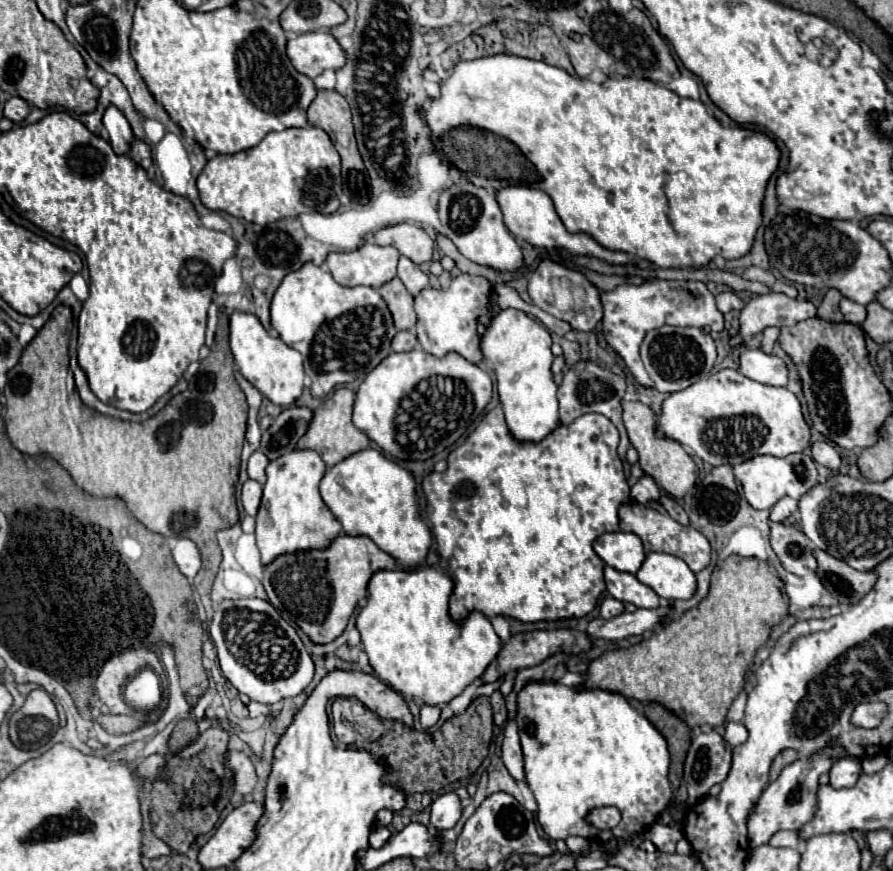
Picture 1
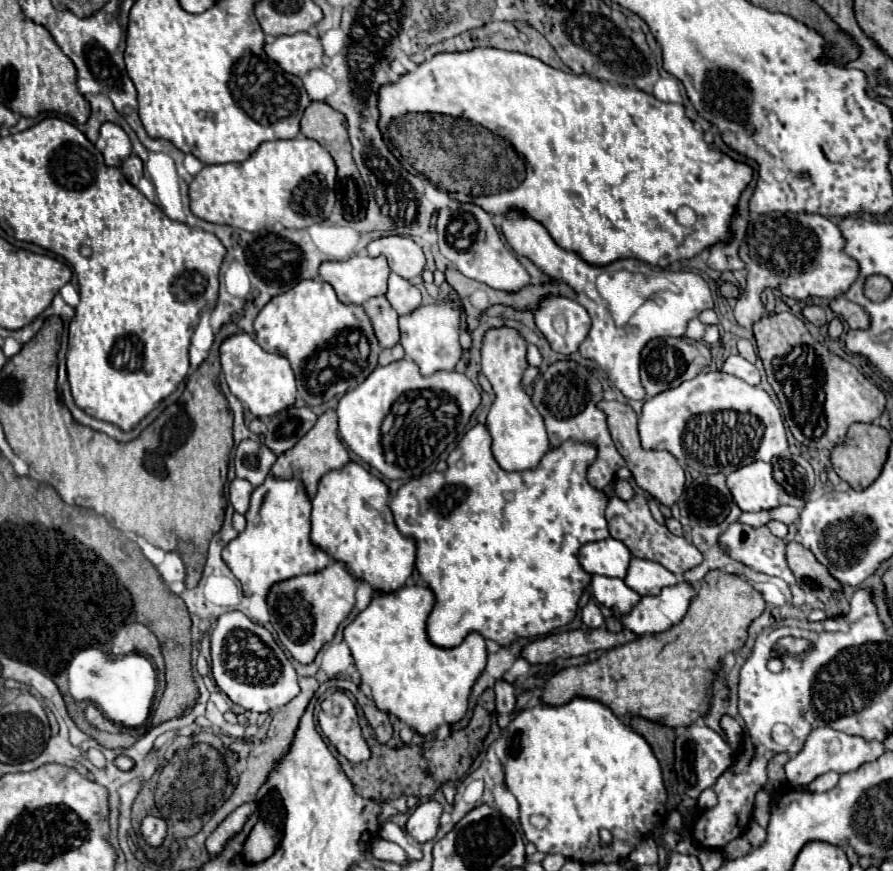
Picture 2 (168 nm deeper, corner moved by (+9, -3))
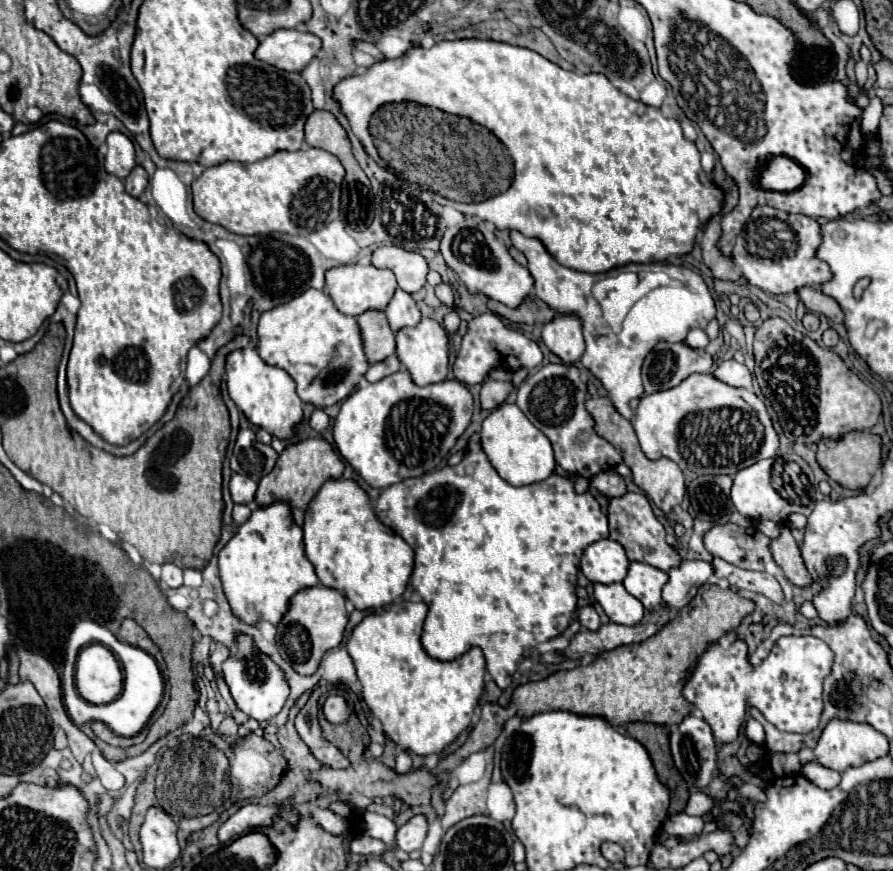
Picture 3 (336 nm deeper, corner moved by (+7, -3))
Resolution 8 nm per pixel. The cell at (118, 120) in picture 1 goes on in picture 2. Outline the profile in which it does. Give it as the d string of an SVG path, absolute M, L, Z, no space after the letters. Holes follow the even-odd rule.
M105 122L101 126L101 136L105 138L107 146L103 150L105 164L109 166L121 166L121 162L131 154L131 142L121 126L113 122Z

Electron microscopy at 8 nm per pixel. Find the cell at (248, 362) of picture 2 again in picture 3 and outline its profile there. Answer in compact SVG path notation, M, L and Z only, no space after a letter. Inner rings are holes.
M255 348L235 350L227 356L227 390L251 424L279 440L291 438L295 428L303 422L303 402L295 392L295 382L281 368L265 364Z

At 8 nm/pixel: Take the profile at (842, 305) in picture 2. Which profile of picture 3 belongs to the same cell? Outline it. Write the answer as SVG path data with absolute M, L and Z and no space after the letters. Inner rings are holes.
M803 286L797 290L797 294L809 312L827 316L829 320L833 320L837 324L843 322L843 310L839 308L839 304L835 304L835 300L831 300L829 296L823 296L823 292L819 292L819 288Z

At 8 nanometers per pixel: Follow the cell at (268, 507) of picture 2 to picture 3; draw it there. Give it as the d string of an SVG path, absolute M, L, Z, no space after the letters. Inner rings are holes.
M285 502L253 510L251 518L219 552L219 576L233 616L251 626L263 620L277 626L289 608L289 600L297 592L319 584L303 550L303 530L293 522Z

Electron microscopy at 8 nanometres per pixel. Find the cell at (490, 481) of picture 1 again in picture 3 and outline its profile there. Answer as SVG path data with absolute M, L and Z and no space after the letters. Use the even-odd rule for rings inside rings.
M477 434L471 436L467 448L469 448L467 456L457 466L445 466L441 470L423 474L419 478L407 478L407 480L399 482L399 484L393 484L393 486L385 488L381 492L381 496L377 498L375 516L385 526L391 526L391 530L395 534L399 534L415 552L415 568L413 568L413 574L411 574L411 586L413 586L413 590L421 596L421 600L429 608L425 624L423 624L423 634L421 634L421 644L423 644L425 652L431 658L437 658L437 660L455 660L455 658L463 656L469 648L479 646L483 650L483 654L485 654L489 674L493 676L493 680L497 682L499 688L507 688L511 684L511 674L517 670L517 666L523 660L523 652L527 648L533 650L537 644L547 642L547 640L559 636L569 626L569 622L573 618L573 612L577 608L575 584L577 584L577 574L579 574L579 558L581 558L583 550L589 544L593 544L597 540L603 540L603 538L609 538L609 526L607 526L607 518L603 516L599 504L595 502L595 498L589 492L575 494L573 478L561 478L559 474L553 474L551 478L547 478L543 482L537 482L537 484L531 484L531 486L513 488L489 464L487 456L481 450Z

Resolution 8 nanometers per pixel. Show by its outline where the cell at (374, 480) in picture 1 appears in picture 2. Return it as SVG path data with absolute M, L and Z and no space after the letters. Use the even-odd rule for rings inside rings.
M357 462L327 472L311 500L311 540L325 548L333 560L341 560L351 572L375 590L397 590L413 574L417 544L403 536L389 508L389 486Z

